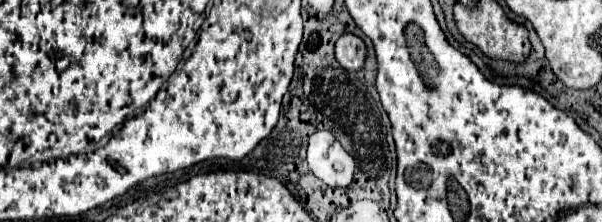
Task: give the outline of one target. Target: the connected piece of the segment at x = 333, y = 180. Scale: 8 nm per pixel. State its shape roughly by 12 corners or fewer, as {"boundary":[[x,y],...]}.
{"boundary":[[331,132],[309,136],[307,162],[327,186],[349,186],[355,160]]}

